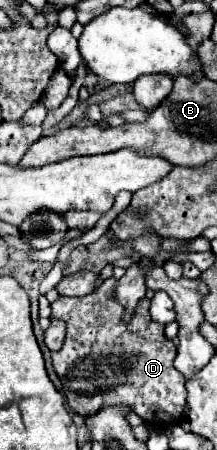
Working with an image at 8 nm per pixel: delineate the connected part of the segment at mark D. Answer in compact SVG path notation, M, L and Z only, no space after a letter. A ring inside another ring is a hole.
M108 278L96 292L84 298L58 298L52 316L66 322L64 346L52 354L54 370L62 382L68 406L82 418L94 416L100 408L124 404L154 430L186 420L186 388L174 368L176 344L164 336L164 326L150 320L148 298L136 308L130 324L122 322L124 307L114 299L116 278ZM120 372L124 378L120 382Z

